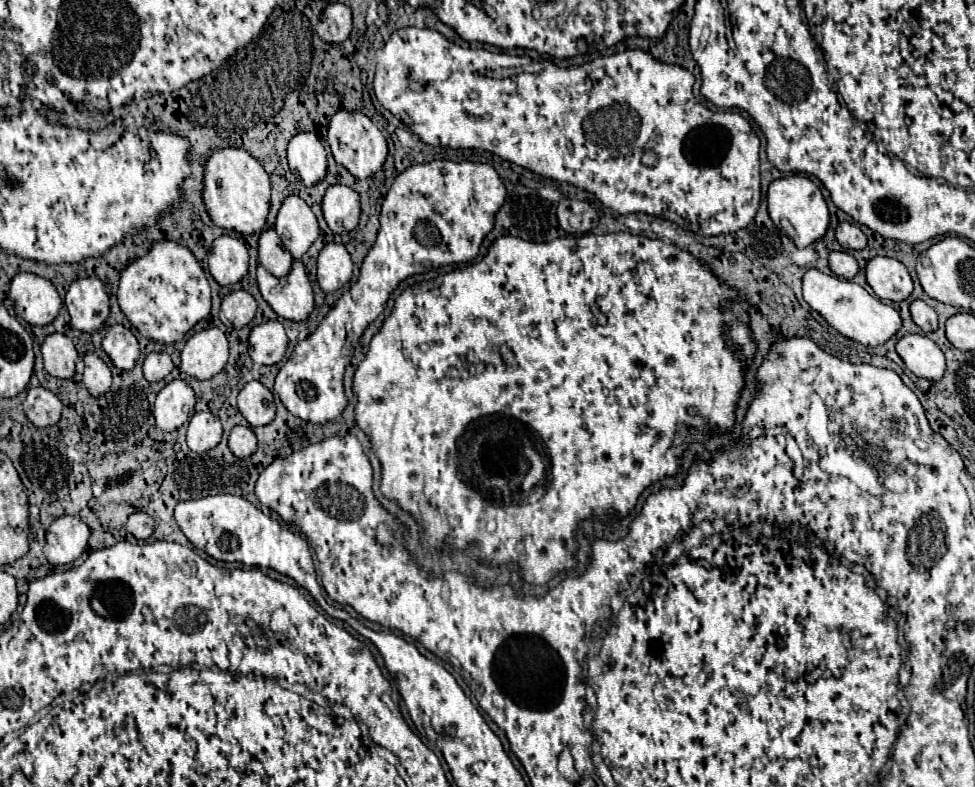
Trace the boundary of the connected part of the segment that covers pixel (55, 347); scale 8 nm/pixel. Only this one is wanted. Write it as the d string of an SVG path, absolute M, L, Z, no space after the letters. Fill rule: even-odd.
M50 334L42 342L42 356L44 356L44 368L54 378L72 378L76 372L76 360L78 352L64 334Z

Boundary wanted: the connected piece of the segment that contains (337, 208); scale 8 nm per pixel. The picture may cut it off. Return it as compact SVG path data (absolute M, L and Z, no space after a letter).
M330 186L322 200L322 210L326 224L334 234L350 232L360 220L360 196L348 186Z

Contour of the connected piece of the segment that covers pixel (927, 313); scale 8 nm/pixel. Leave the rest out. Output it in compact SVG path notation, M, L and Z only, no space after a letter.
M914 300L914 302L910 304L910 312L912 312L912 320L914 320L924 332L934 332L934 330L938 328L936 310L930 308L926 302Z

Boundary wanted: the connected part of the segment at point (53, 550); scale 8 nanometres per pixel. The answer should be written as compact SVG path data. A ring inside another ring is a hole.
M62 516L54 520L46 530L44 556L50 564L70 564L74 562L88 544L90 530L78 516Z

